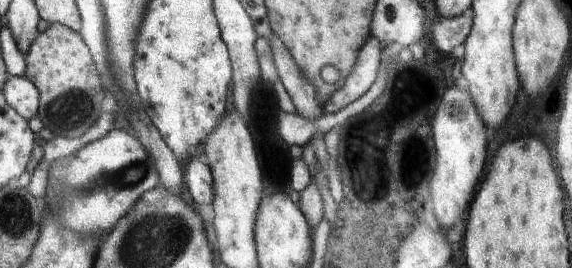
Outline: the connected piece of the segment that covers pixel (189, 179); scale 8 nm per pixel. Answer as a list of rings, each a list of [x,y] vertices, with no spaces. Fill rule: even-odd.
[[[196,158],[181,164],[183,179],[192,199],[197,203],[212,204],[214,201],[214,179],[211,169]]]

